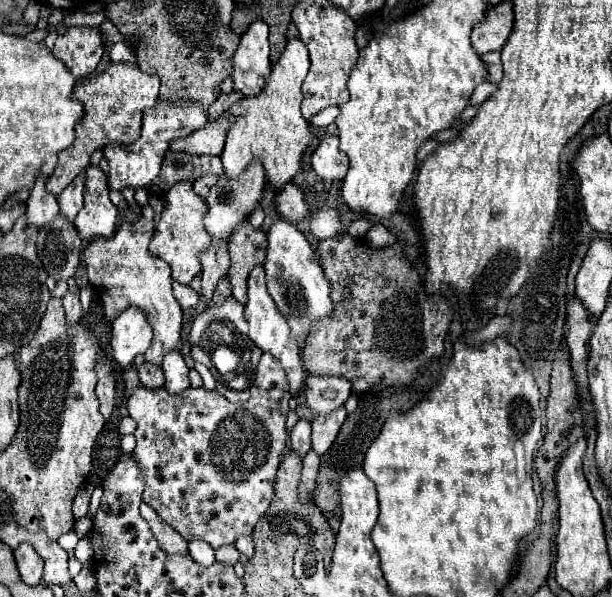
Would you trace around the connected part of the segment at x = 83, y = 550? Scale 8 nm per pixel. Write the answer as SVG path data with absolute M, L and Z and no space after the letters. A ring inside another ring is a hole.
M82 538L74 550L74 558L82 564L82 566L90 566L92 564L92 548L88 546L90 542L86 538Z

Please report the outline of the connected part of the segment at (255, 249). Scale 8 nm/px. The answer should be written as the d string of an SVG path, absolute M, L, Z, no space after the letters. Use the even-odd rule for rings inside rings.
M242 222L230 240L230 270L228 280L232 284L232 296L246 304L246 280L254 266L264 262L266 256L266 234L258 232L250 226L250 222Z

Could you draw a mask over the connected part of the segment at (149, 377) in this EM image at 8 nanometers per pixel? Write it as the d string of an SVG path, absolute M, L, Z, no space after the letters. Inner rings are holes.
M144 362L138 368L138 374L140 374L140 382L142 382L144 388L156 390L156 388L162 388L164 386L164 374L162 374L162 368L160 366L154 366L154 364Z

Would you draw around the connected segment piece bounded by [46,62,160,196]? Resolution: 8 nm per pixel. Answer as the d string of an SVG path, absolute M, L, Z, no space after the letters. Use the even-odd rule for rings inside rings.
M110 62L110 66L100 76L84 78L82 84L76 86L74 98L84 104L84 118L76 124L76 140L72 146L60 152L58 166L54 174L46 180L46 190L58 196L80 172L90 166L90 156L96 150L102 150L110 144L132 144L140 136L140 124L144 110L150 110L158 102L160 80L158 76L150 76L142 72L134 64Z

